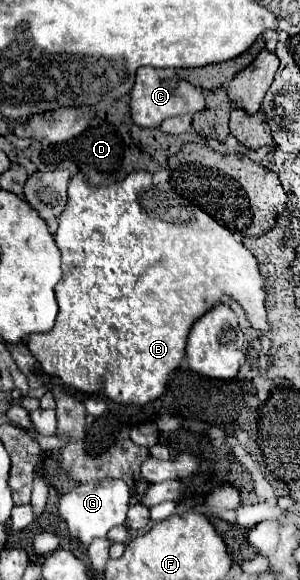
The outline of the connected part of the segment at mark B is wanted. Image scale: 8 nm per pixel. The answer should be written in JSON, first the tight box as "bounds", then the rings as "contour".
{"bounds":[27,171,269,405],"contour":[[[133,171],[131,175],[127,175],[123,181],[111,183],[111,185],[99,185],[93,187],[89,185],[81,173],[77,173],[75,177],[71,177],[69,181],[69,199],[67,199],[67,207],[63,209],[61,217],[59,217],[59,229],[55,233],[55,243],[61,251],[61,261],[63,261],[63,279],[55,285],[55,293],[57,293],[57,301],[59,301],[59,317],[55,321],[55,327],[49,333],[35,333],[29,337],[27,347],[33,353],[33,357],[41,363],[41,369],[59,379],[63,385],[73,387],[81,393],[87,395],[105,395],[109,399],[113,399],[115,403],[123,403],[123,405],[145,405],[149,401],[155,401],[166,390],[173,371],[181,365],[181,361],[185,359],[185,345],[187,345],[187,335],[193,327],[193,323],[203,317],[209,309],[213,309],[217,303],[225,301],[225,295],[235,299],[243,311],[247,313],[247,321],[253,329],[257,331],[269,331],[269,323],[267,323],[267,309],[265,309],[265,279],[257,267],[257,259],[253,257],[253,253],[239,243],[233,233],[229,229],[225,229],[223,225],[219,225],[215,219],[211,219],[205,211],[201,211],[199,207],[191,205],[189,201],[185,201],[177,191],[165,191],[153,185],[153,175],[149,171]]]}

